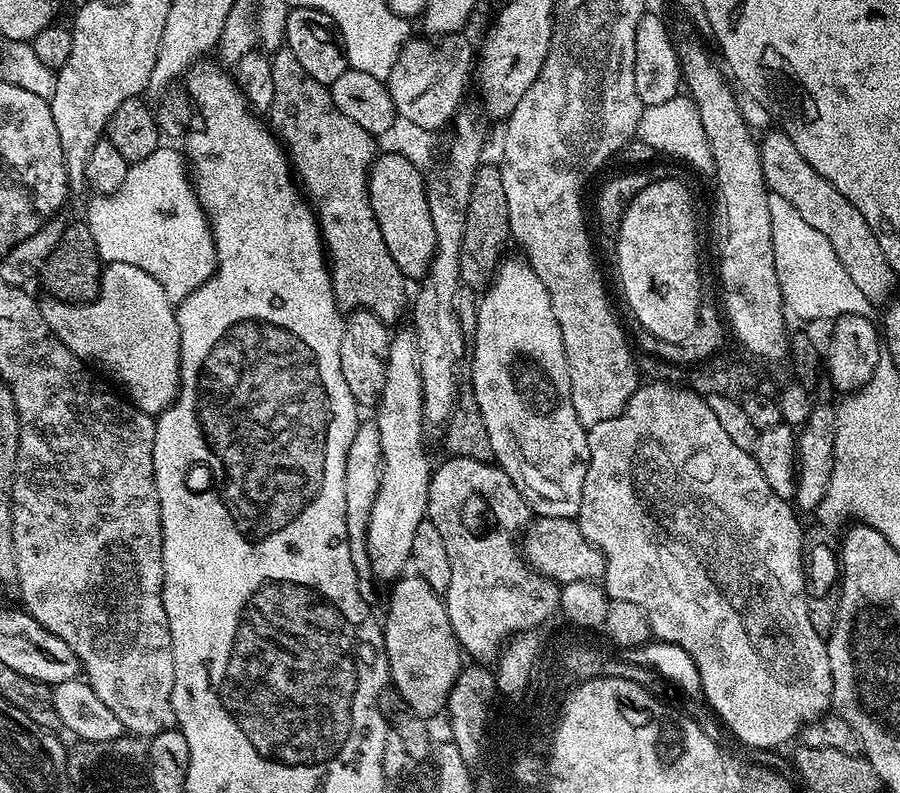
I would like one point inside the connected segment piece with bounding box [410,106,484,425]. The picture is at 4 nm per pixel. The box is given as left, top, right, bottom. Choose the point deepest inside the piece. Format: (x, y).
(440, 343)

